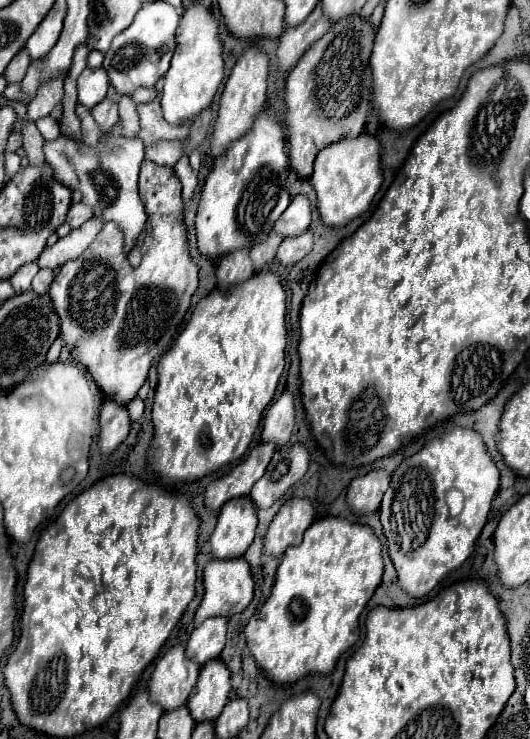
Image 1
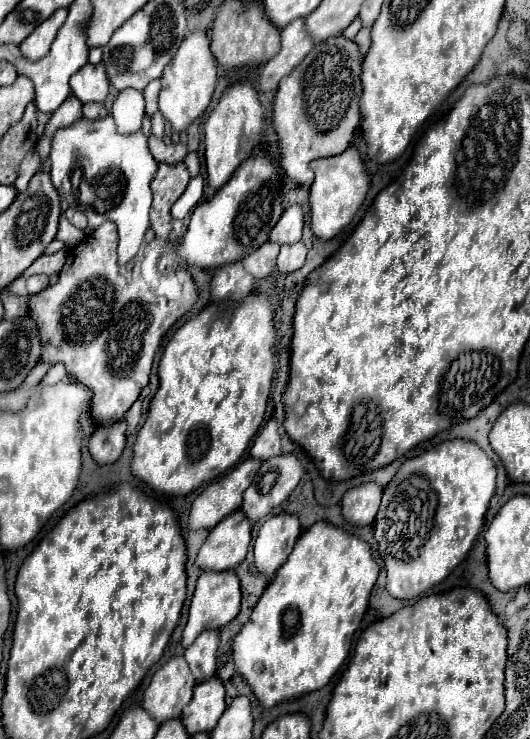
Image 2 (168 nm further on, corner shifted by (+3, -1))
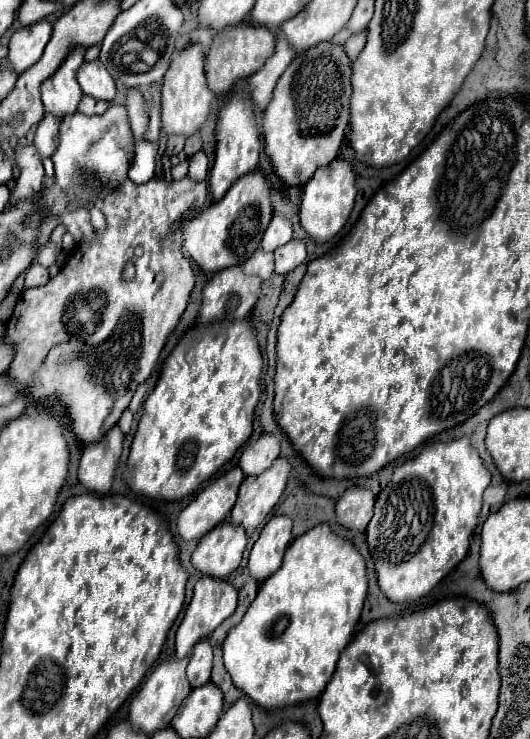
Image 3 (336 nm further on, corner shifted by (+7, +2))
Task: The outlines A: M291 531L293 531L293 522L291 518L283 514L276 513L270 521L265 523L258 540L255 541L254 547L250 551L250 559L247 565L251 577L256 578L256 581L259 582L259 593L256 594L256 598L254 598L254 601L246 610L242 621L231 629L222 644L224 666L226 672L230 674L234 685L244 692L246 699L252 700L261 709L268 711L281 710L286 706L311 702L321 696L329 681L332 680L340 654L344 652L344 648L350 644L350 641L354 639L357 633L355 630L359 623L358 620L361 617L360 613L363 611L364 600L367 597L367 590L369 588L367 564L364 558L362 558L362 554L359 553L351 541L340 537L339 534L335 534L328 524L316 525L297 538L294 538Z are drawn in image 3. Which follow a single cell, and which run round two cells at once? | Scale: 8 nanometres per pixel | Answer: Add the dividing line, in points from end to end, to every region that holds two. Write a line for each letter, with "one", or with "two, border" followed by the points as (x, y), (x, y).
A: two, border (294, 538), (285, 550), (280, 566), (259, 583)

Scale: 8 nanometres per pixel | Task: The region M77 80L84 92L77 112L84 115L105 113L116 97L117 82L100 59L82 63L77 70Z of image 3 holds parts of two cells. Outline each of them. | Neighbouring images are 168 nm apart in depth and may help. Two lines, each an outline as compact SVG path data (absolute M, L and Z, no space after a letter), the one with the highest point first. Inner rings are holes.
M99 58L82 63L77 70L77 80L84 95L104 102L112 102L116 97L118 84Z
M83 95L82 100L79 101L77 105L77 112L80 112L84 115L100 115L105 113L108 108L110 108L111 102L104 102L102 100L94 99L88 95Z

